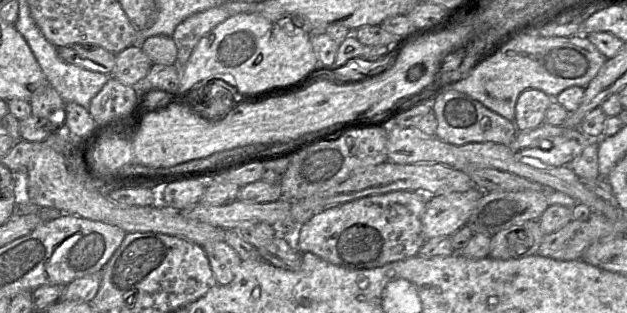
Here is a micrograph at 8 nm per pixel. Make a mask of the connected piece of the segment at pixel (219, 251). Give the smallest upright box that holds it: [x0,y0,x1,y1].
[201,241,242,284]

